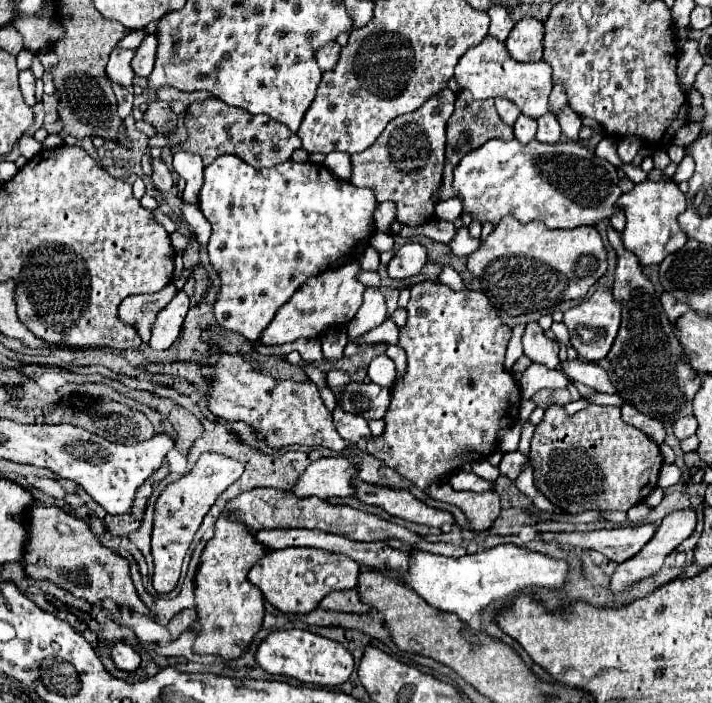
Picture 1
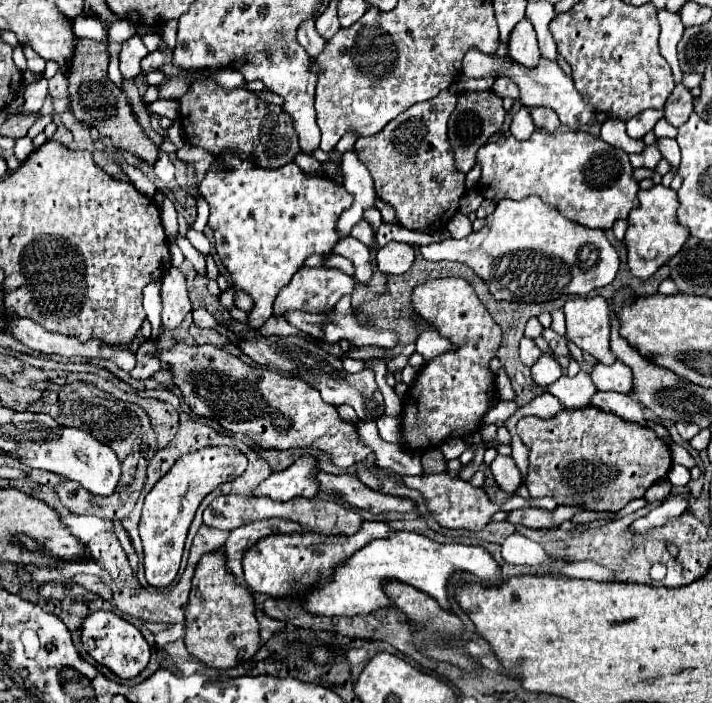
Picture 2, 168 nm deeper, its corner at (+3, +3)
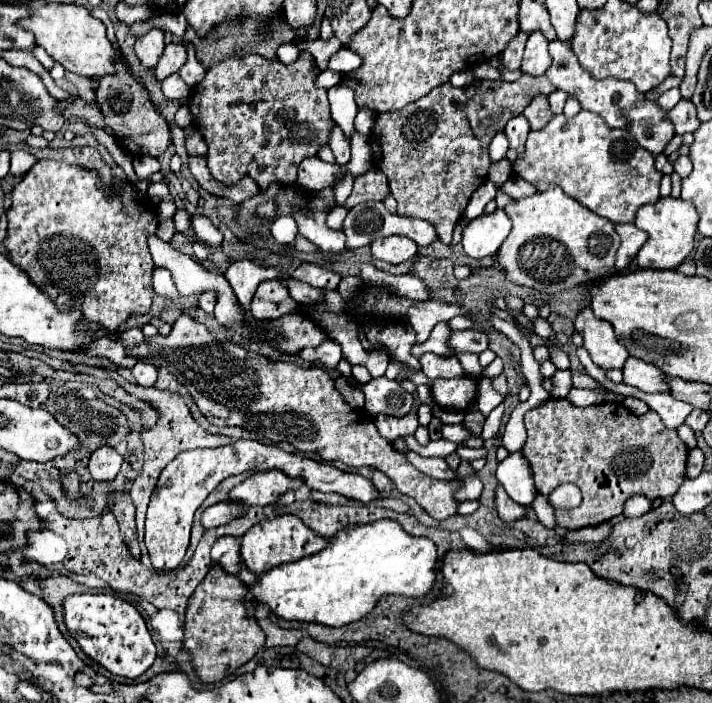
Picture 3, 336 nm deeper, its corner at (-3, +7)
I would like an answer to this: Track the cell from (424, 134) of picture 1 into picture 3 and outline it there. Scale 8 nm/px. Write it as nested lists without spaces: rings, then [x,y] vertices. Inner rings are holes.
[[[446,82],[444,86],[438,86],[436,90],[432,90],[432,94],[426,94],[424,98],[420,98],[420,102],[412,102],[404,106],[404,110],[378,114],[374,130],[372,130],[372,138],[370,138],[374,164],[386,172],[390,194],[398,202],[396,212],[400,216],[422,218],[430,222],[436,228],[440,242],[444,244],[450,244],[454,226],[460,222],[460,216],[472,192],[482,182],[486,182],[486,172],[490,166],[488,146],[480,146],[480,140],[472,134],[472,128],[468,126],[468,118],[464,114],[464,106],[476,92],[476,86],[478,82],[470,82],[468,86],[454,88],[450,82]]]

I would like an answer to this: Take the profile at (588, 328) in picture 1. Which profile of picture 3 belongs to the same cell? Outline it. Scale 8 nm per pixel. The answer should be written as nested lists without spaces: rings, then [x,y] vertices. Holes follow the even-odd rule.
[[[584,306],[574,320],[574,328],[580,332],[580,336],[584,340],[582,346],[588,350],[594,364],[598,364],[604,370],[624,366],[624,362],[630,354],[618,342],[610,322],[596,318],[594,312],[588,306]]]

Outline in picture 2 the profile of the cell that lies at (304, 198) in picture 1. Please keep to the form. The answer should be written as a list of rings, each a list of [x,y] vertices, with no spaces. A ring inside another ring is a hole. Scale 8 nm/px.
[[[224,150],[216,156],[216,162],[206,172],[204,180],[200,182],[200,192],[210,204],[210,218],[208,226],[214,232],[216,252],[226,266],[232,288],[220,294],[220,304],[224,310],[236,308],[236,292],[244,290],[252,300],[254,306],[246,312],[246,330],[258,332],[272,314],[272,304],[278,292],[290,282],[290,278],[304,266],[304,260],[312,254],[330,254],[340,240],[336,230],[336,222],[344,210],[348,210],[354,202],[354,196],[346,192],[346,188],[334,182],[328,176],[312,176],[306,174],[296,162],[290,162],[282,168],[260,168],[254,160],[240,158],[232,150]]]

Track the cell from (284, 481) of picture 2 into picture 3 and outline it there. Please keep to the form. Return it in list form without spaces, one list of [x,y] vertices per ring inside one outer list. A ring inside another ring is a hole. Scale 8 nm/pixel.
[[[280,470],[254,472],[250,478],[230,490],[228,502],[240,502],[244,506],[268,506],[284,492],[298,490],[302,484],[304,482],[300,478],[288,478]]]

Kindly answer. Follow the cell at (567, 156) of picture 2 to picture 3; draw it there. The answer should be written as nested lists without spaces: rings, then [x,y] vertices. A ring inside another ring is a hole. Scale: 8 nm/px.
[[[580,110],[572,118],[556,114],[542,130],[530,132],[526,150],[512,164],[512,172],[532,182],[540,192],[550,184],[562,186],[574,200],[614,224],[634,222],[640,206],[660,198],[662,174],[654,168],[654,156],[628,130],[610,128],[588,110]]]

